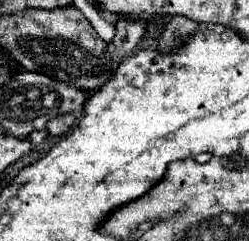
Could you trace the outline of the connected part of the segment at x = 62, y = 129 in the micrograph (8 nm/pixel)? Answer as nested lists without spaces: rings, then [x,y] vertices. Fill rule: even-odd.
[[[59,115],[47,123],[51,135],[65,135],[75,127],[75,115]]]

